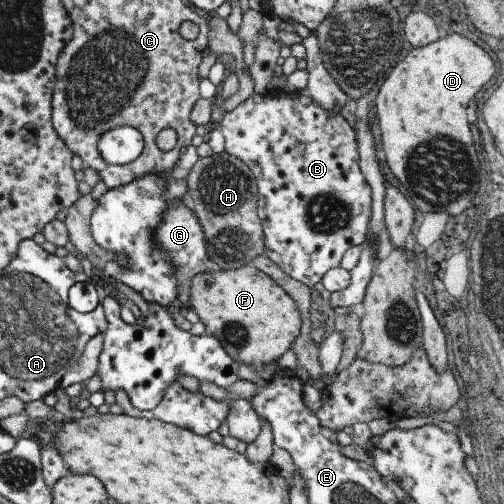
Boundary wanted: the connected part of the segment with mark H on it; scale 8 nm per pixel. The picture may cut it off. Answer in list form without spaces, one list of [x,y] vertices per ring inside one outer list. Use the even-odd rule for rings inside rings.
[[[225,151],[199,157],[186,176],[188,205],[203,231],[207,256],[222,270],[251,264],[264,247],[257,216],[257,188],[252,172]]]

